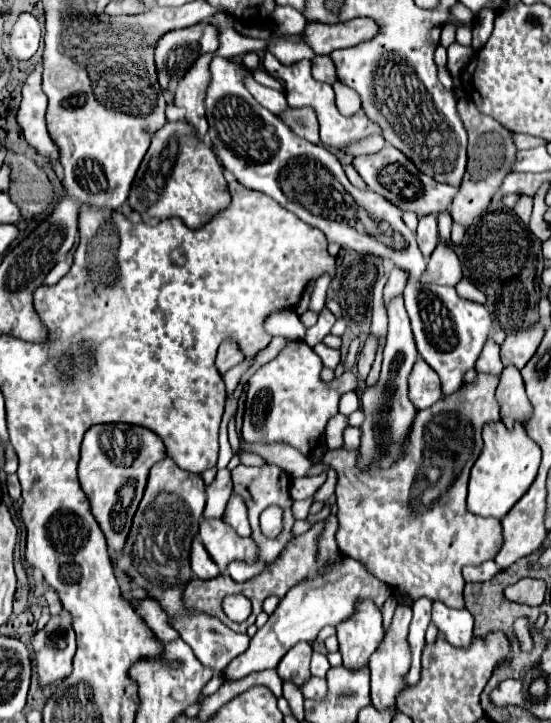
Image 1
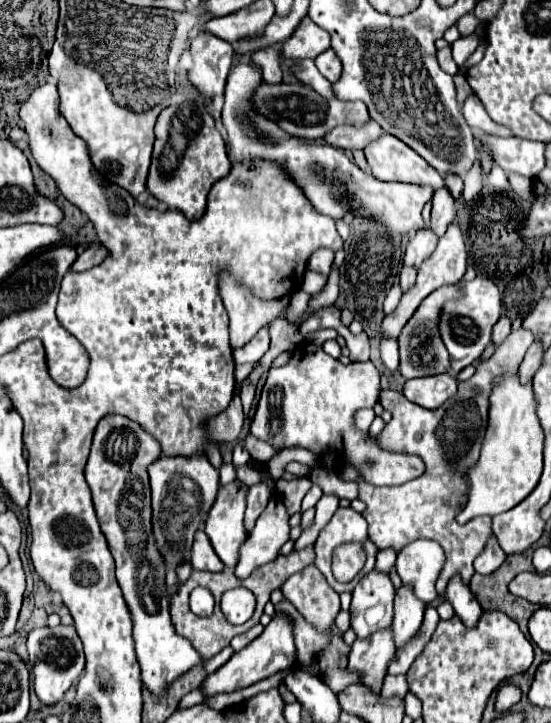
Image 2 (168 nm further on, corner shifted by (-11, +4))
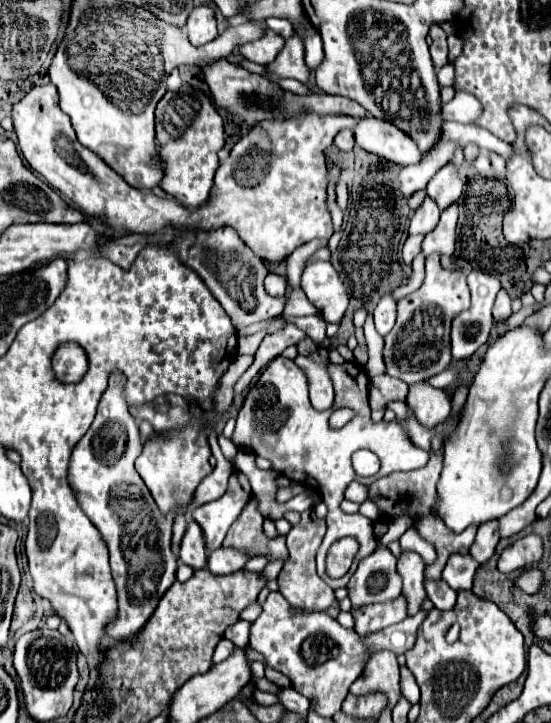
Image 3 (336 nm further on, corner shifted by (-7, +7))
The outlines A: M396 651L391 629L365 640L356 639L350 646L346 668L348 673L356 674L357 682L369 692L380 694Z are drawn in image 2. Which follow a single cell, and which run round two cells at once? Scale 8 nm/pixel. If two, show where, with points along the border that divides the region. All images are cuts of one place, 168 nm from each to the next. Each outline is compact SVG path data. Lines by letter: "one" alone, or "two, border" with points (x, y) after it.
A: one

